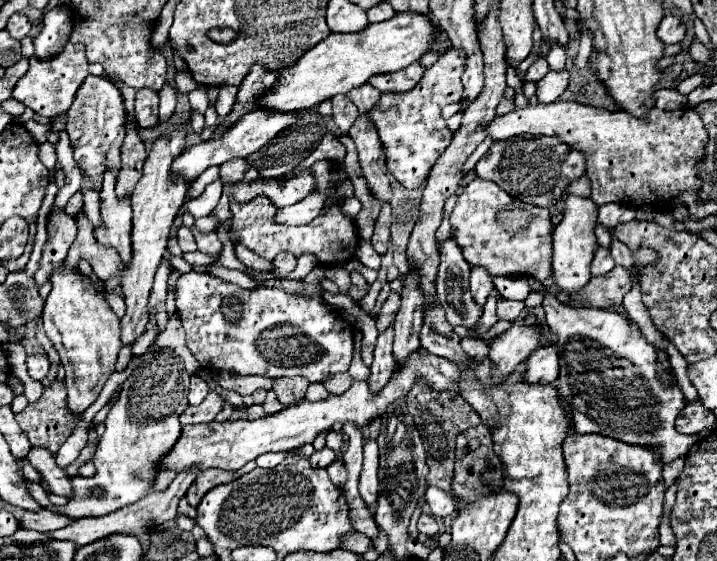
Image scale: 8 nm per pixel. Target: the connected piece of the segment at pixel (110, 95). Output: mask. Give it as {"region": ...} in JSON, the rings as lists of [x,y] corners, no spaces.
{"region":[[[86,76],[84,84],[80,86],[80,92],[76,94],[76,100],[72,108],[66,112],[68,116],[68,136],[74,148],[74,160],[78,162],[78,168],[84,170],[86,178],[90,178],[98,192],[102,184],[104,170],[110,168],[114,174],[120,170],[120,144],[124,140],[124,100],[116,84],[106,76]]]}

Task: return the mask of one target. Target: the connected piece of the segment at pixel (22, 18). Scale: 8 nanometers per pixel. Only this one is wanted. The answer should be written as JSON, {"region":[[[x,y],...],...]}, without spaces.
{"region":[[[14,14],[8,20],[8,26],[6,26],[6,30],[10,32],[10,36],[14,36],[16,40],[26,38],[30,34],[30,28],[32,28],[32,22],[28,20],[26,14]]]}

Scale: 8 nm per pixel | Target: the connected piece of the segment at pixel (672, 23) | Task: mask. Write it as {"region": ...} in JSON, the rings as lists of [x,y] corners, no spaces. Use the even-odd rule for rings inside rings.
{"region":[[[666,14],[660,28],[658,28],[658,36],[666,44],[680,44],[686,36],[686,26],[678,16]]]}

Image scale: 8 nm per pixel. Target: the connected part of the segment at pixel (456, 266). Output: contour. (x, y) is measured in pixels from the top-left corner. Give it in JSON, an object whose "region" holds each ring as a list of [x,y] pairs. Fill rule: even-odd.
{"region":[[[448,240],[444,244],[444,252],[440,256],[440,266],[438,266],[438,278],[436,278],[436,290],[438,298],[444,304],[448,322],[452,326],[466,326],[468,330],[474,330],[478,326],[480,310],[478,304],[474,302],[470,288],[468,288],[468,278],[470,278],[470,266],[460,256],[460,248],[456,248],[454,240]]]}

